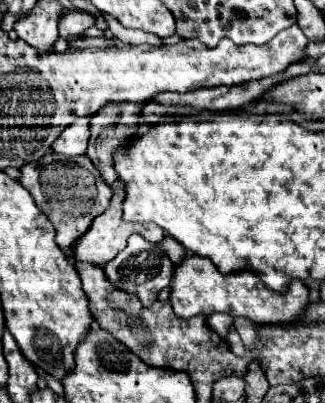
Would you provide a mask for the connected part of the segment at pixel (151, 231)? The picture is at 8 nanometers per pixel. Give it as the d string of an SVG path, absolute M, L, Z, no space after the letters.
M117 190L115 194L113 194L113 198L111 198L111 204L109 204L109 208L101 214L101 216L97 216L95 220L93 220L93 224L91 224L91 228L83 234L83 236L79 236L79 240L73 244L73 260L75 262L89 262L89 264L105 264L105 262L109 262L111 258L115 258L115 254L119 252L119 250L123 250L125 246L127 246L127 238L131 236L131 232L139 232L141 236L145 236L149 242L161 242L163 240L163 230L159 228L159 226L155 226L155 224L129 224L129 222L123 222L121 220L121 202L123 202L123 196L125 196L125 192L123 190Z

